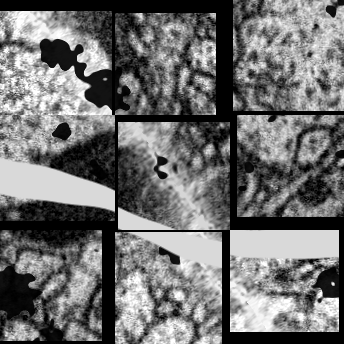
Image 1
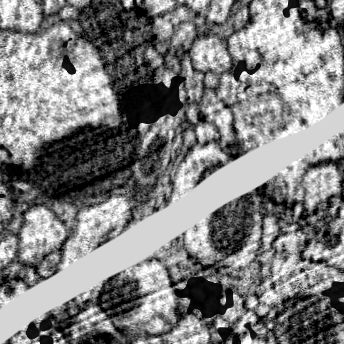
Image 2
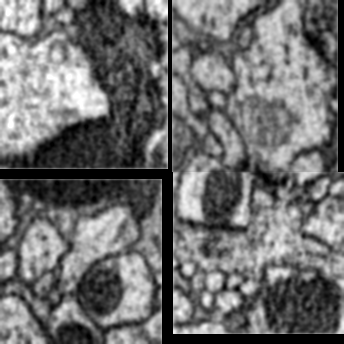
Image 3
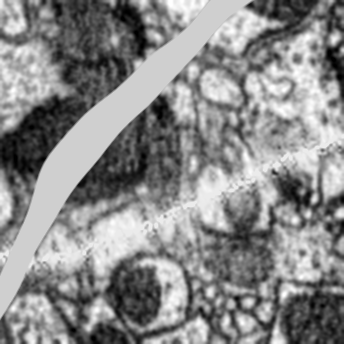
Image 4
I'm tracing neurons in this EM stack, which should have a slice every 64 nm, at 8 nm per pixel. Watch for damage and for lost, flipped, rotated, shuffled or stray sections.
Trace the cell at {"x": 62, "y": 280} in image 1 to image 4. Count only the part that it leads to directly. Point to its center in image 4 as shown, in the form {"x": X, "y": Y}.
{"x": 70, "y": 289}

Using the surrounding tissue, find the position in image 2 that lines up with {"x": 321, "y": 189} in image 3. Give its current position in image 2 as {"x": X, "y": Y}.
{"x": 331, "y": 212}

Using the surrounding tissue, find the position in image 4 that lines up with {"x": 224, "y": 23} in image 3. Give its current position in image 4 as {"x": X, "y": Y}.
{"x": 235, "y": 35}

